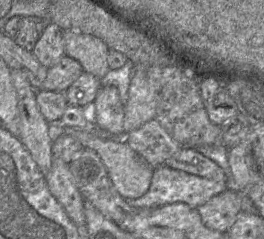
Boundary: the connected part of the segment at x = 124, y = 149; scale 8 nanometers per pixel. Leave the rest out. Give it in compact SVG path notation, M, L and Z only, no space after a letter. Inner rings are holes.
M51 123L51 126L54 137L66 133L77 139L84 147L96 151L104 163L115 189L124 199L138 198L148 190L154 169L124 140L101 138L92 129L77 129L63 126L60 123Z

